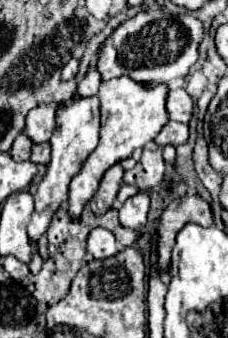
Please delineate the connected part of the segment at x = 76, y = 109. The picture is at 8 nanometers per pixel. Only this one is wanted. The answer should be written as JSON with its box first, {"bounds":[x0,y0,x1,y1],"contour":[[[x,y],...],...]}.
{"bounds":[28,97,100,243],"contour":[[[74,97],[72,101],[60,105],[56,113],[56,129],[52,133],[50,145],[52,145],[52,161],[48,165],[48,171],[38,185],[36,191],[36,211],[32,215],[32,221],[28,225],[28,237],[32,243],[38,243],[40,237],[48,231],[48,225],[52,223],[54,213],[60,209],[60,205],[68,199],[68,185],[72,177],[80,171],[82,163],[86,157],[96,149],[98,145],[98,129],[100,129],[100,113],[98,113],[98,97],[88,97],[88,99],[78,99]]]}

